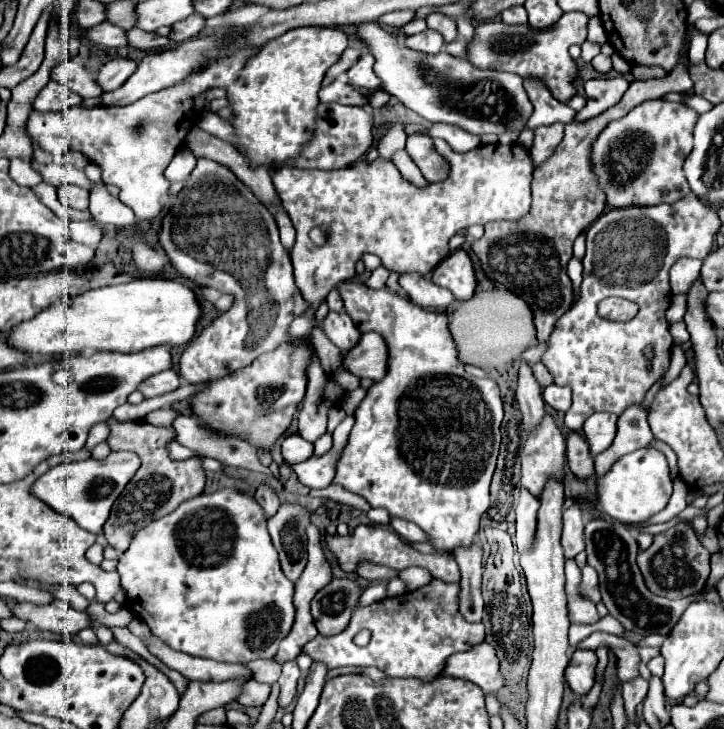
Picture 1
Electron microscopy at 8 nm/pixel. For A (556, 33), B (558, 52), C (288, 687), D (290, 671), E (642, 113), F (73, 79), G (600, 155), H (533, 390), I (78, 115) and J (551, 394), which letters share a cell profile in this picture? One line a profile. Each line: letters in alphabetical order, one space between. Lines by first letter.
A B
C D
E G
F
H
I
J

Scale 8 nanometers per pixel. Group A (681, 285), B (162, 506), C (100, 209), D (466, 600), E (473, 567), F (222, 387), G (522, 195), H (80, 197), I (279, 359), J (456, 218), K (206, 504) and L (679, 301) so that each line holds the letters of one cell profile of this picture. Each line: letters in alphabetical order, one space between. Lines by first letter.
A
B
C
D E
F I
G J
H
K
L

